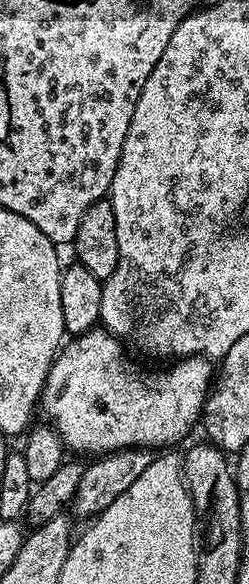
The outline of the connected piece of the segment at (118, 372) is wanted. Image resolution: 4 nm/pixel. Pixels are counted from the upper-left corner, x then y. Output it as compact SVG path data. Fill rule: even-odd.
M94 328L78 334L62 345L47 372L45 386L39 399L44 421L56 430L66 451L88 456L110 454L113 450L134 448L169 448L172 442L185 438L193 425L203 418L205 400L211 393L215 366L204 356L194 356L174 361L166 370L144 370L125 355L122 339L104 328Z

